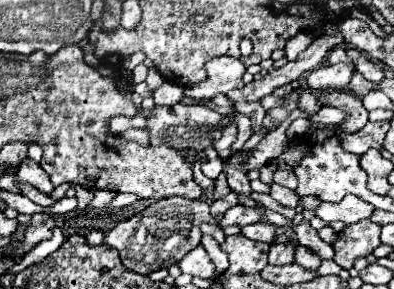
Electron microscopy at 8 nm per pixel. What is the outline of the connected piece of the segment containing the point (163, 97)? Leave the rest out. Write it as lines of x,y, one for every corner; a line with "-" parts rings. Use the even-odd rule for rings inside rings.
165,82
161,88
157,88
157,90
153,92
153,98
155,98
155,104
157,104
157,106
173,106
173,104
181,102
181,98
183,98
183,88
177,86
177,84

